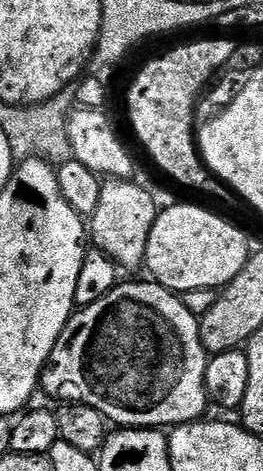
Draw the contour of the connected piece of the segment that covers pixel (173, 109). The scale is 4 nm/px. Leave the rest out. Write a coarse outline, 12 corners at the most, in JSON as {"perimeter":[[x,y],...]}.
{"perimeter":[[237,41],[142,65],[128,120],[174,183],[233,199],[200,154],[196,99]]}

